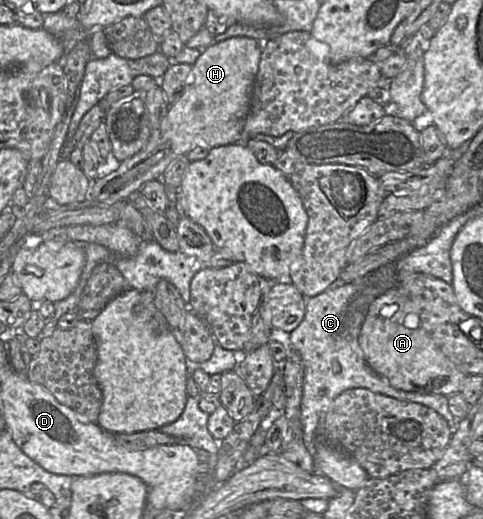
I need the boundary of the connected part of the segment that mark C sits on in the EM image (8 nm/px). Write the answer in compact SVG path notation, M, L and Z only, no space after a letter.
M338 278L322 293L307 298L306 312L302 322L285 335L287 344L299 353L305 367L300 420L304 443L313 457L316 442L320 439L319 428L322 418L334 399L347 389L365 388L400 401L424 405L441 415L453 432L460 421L449 411L447 396L396 389L385 377L377 374L367 364L358 342L365 310L360 309L356 302L352 302L362 289L364 289L362 278L351 283L344 283Z

